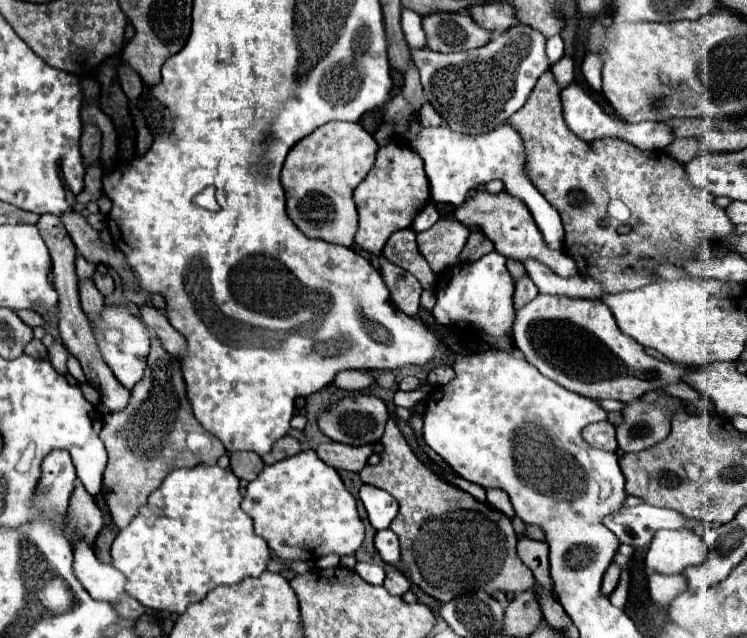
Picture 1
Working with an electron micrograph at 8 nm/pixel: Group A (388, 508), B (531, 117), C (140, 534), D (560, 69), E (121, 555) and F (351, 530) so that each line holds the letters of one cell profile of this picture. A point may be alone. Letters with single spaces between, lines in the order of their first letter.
A
B
C E
D
F

